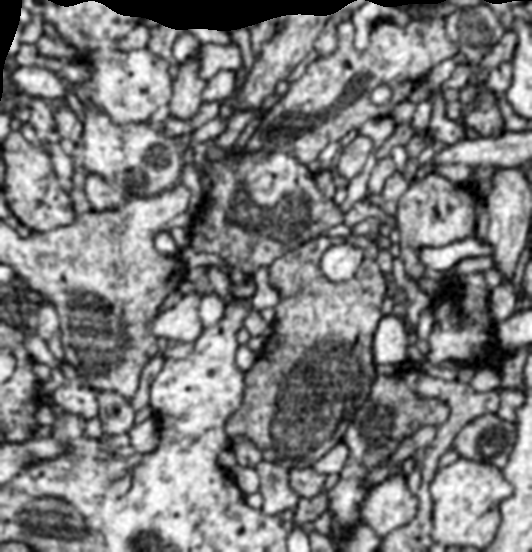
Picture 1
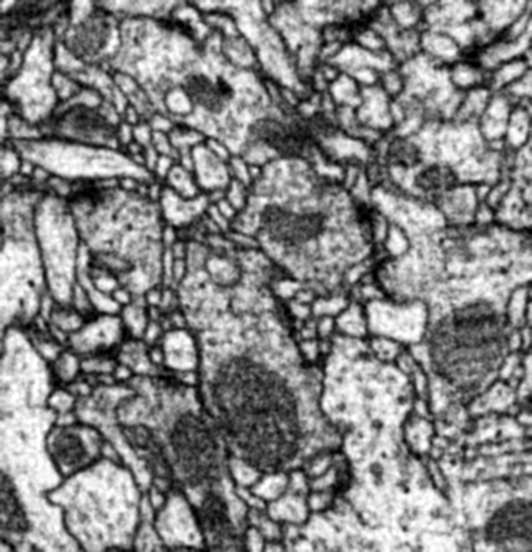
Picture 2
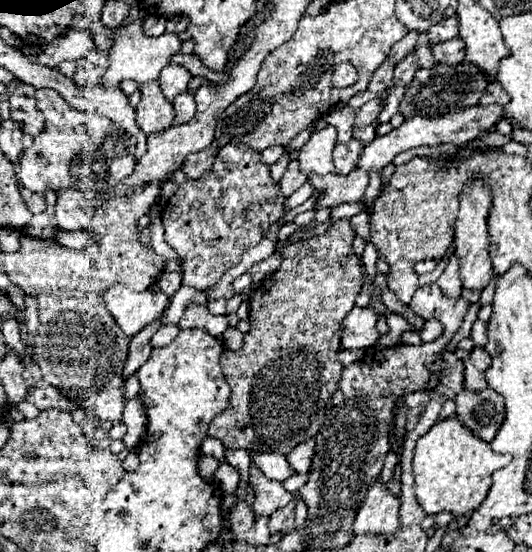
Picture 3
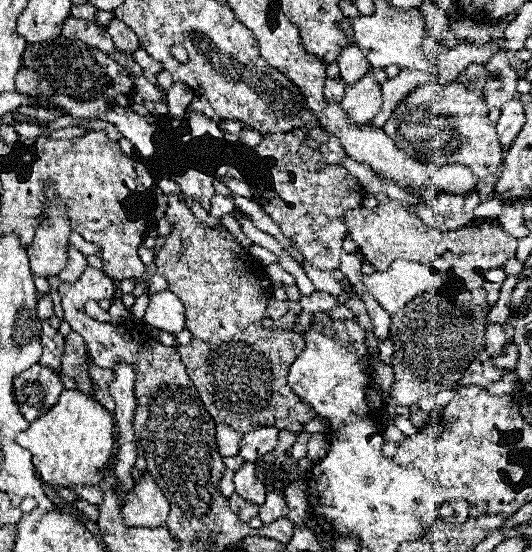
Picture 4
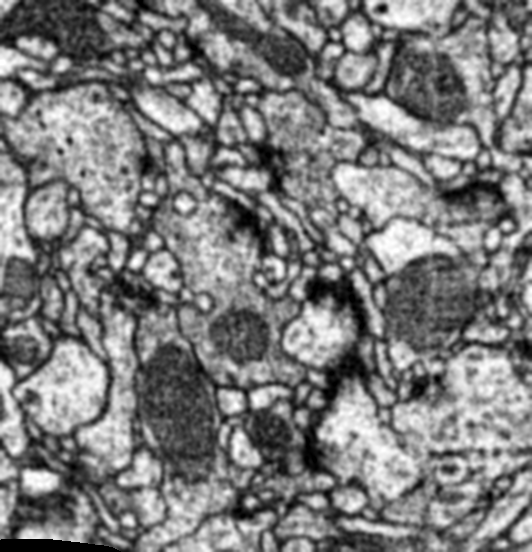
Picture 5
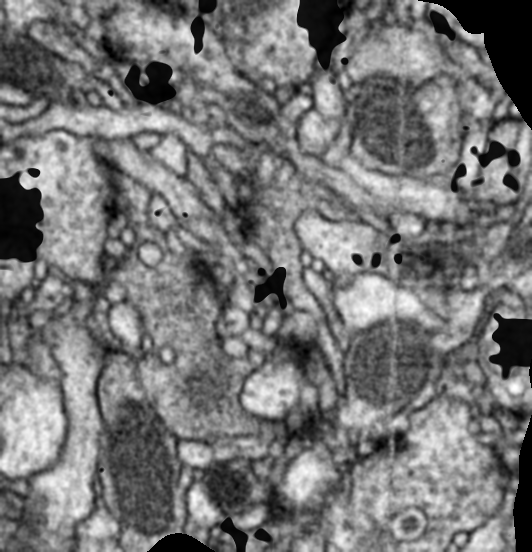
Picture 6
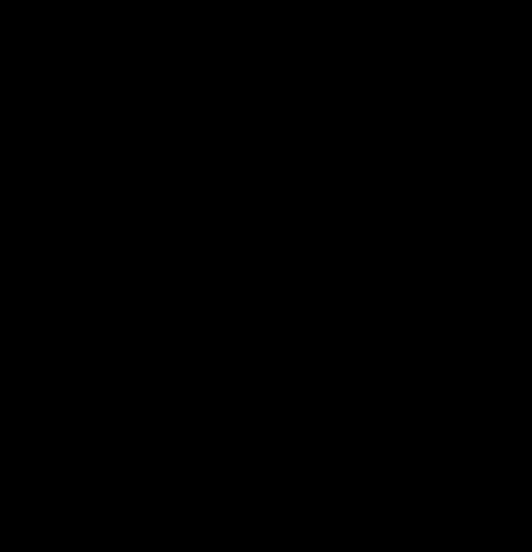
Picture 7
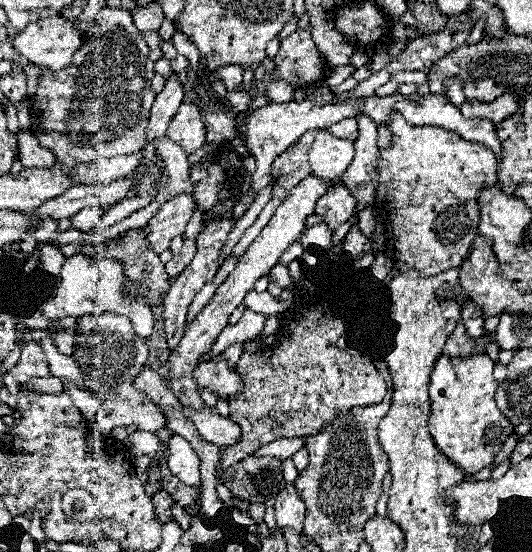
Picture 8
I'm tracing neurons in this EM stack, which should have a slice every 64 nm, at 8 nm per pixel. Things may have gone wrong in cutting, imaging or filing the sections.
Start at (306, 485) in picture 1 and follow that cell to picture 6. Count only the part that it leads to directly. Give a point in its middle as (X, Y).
(250, 448)

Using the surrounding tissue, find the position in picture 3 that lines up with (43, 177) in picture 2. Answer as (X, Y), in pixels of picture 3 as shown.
(484, 143)

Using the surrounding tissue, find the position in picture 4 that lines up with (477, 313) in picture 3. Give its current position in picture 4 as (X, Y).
(45, 295)

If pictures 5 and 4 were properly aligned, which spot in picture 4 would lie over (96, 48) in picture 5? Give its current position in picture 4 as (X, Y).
(96, 91)

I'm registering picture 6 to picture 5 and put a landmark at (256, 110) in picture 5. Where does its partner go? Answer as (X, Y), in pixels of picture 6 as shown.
(223, 162)

